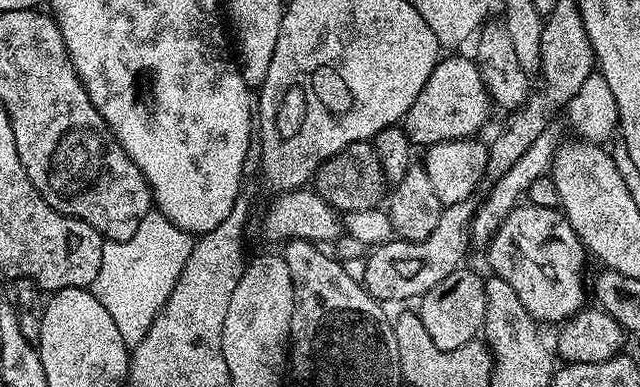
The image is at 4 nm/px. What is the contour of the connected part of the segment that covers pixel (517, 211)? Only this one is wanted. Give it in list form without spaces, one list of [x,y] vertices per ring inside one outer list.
[[[519,204],[506,216],[502,223],[499,224],[498,230],[495,231],[487,243],[487,250],[489,250],[489,266],[493,269],[490,271],[492,271],[496,277],[507,280],[507,284],[511,284],[511,288],[515,288],[515,296],[519,296],[519,300],[523,300],[523,308],[527,308],[529,315],[531,315],[538,324],[545,324],[545,322],[557,322],[556,324],[564,323],[566,320],[572,318],[574,314],[578,314],[586,305],[585,288],[587,292],[587,282],[585,286],[585,258],[587,259],[587,251],[560,209],[552,210],[551,208],[539,208],[538,206]]]

